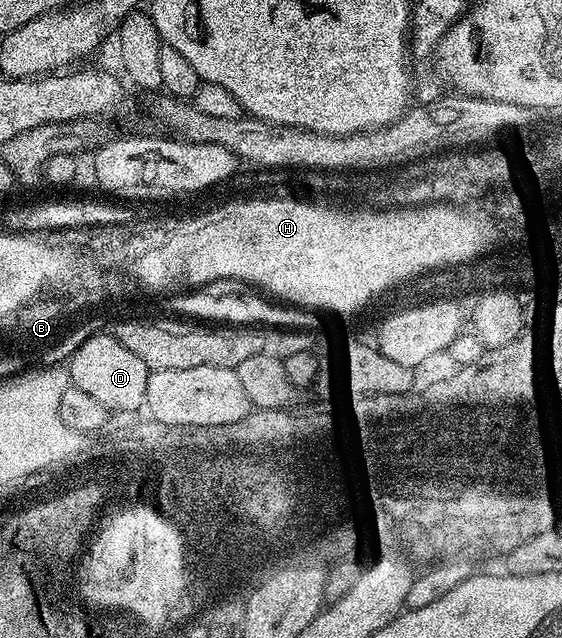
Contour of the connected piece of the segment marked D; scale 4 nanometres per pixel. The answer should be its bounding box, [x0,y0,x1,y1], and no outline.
[66,334,149,412]

